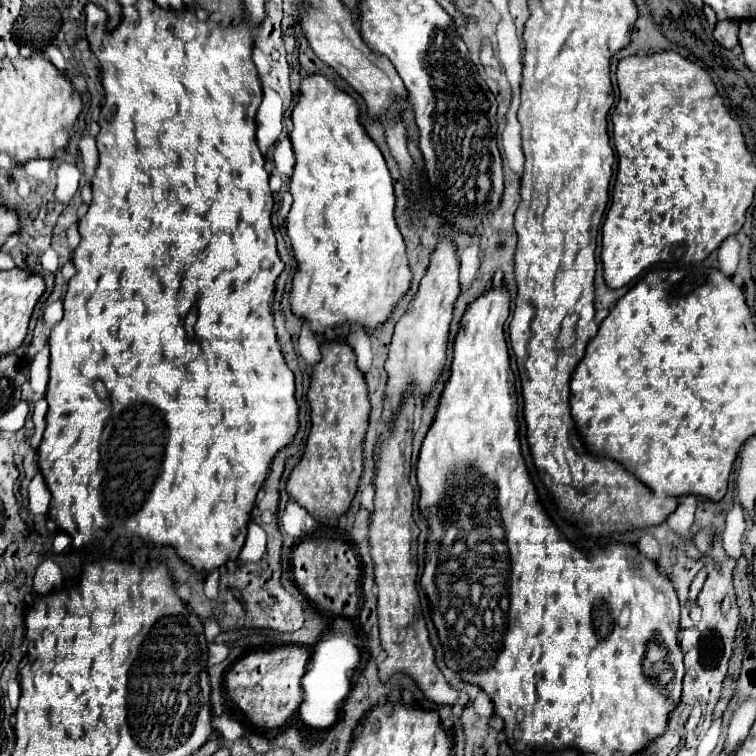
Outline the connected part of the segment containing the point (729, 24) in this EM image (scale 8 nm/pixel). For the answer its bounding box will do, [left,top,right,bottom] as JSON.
[713,20,739,48]

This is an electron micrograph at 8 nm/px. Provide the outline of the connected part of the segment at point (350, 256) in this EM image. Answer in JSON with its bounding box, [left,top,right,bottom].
[287,72,411,334]

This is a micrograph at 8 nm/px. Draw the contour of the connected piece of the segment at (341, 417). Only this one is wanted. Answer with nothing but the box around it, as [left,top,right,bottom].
[287,340,369,520]

